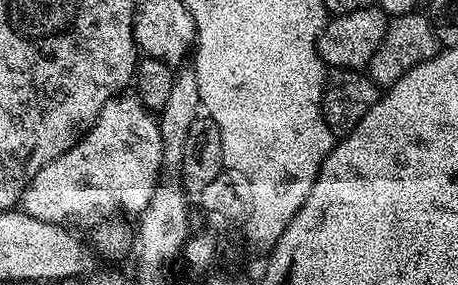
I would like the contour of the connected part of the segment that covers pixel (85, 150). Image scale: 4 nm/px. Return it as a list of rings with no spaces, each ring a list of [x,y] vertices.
[[[121,93],[111,99],[96,118],[95,123],[81,134],[72,147],[66,149],[50,165],[34,176],[20,196],[19,206],[38,221],[67,224],[67,219],[93,228],[96,224],[111,220],[121,211],[124,215],[139,217],[152,203],[156,188],[161,182],[162,145],[159,118],[140,103],[132,93]]]

